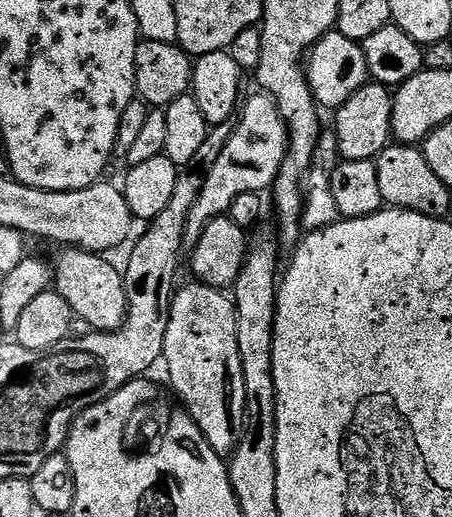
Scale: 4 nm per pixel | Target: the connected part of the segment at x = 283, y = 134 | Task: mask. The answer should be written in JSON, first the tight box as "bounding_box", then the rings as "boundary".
{"bounding_box":[185,94,287,245],"boundary":[[[258,94],[242,104],[233,133],[225,149],[221,149],[221,157],[217,157],[217,165],[213,165],[205,181],[205,189],[201,189],[201,197],[197,197],[197,205],[193,205],[189,213],[185,236],[188,244],[193,245],[199,240],[210,219],[220,218],[230,212],[233,201],[237,201],[241,193],[266,192],[266,187],[268,190],[279,175],[287,156],[287,122],[272,95]]]}

